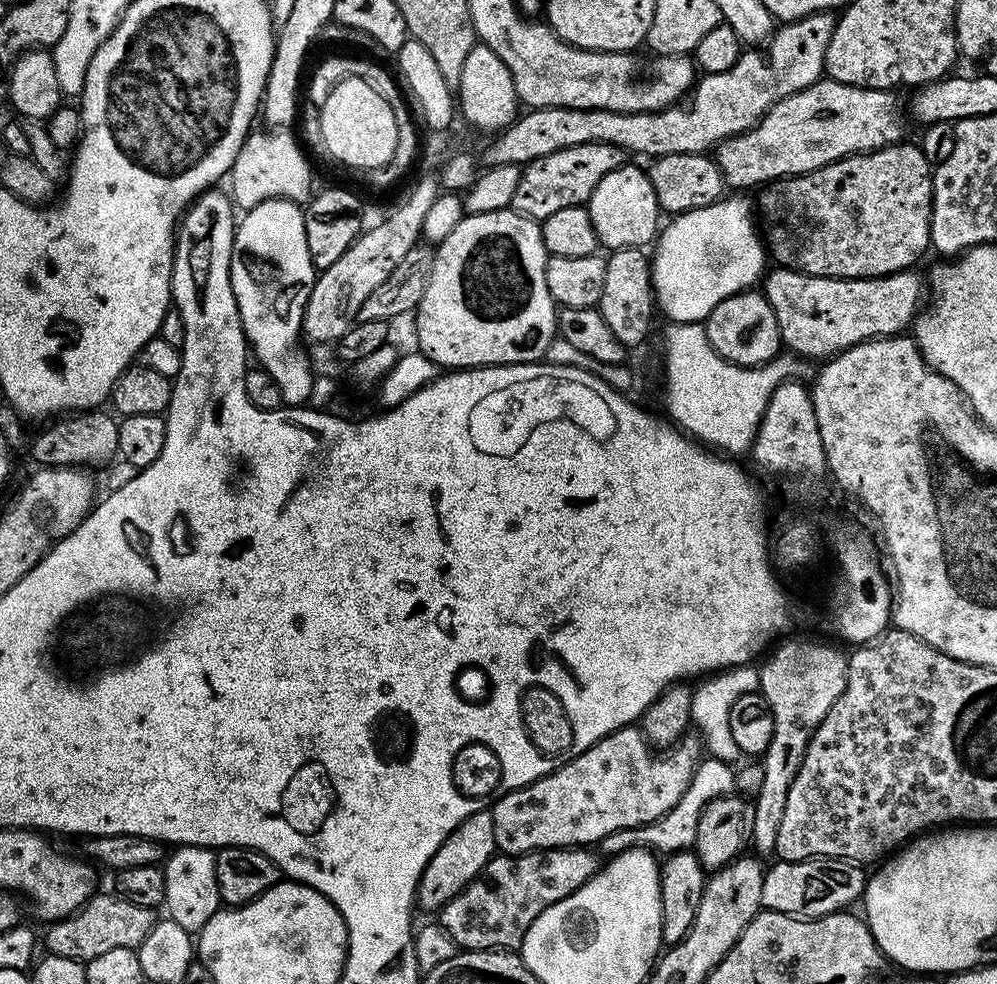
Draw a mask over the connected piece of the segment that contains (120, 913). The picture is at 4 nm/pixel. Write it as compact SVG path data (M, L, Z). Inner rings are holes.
M115 894L100 895L92 895L73 916L53 920L47 925L48 933L42 936L42 941L51 955L87 962L109 950L140 947L157 922L157 913L146 906L134 906L134 902L126 902Z

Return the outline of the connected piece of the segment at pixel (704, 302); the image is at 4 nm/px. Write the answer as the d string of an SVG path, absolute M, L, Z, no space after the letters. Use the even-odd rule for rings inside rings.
M732 194L727 198L721 198L716 201L715 204L710 206L702 206L702 210L690 210L689 212L682 212L671 217L672 220L663 225L662 231L659 233L658 239L655 241L654 249L656 248L656 253L653 251L650 256L650 263L652 265L652 294L654 297L654 304L657 309L660 308L669 317L667 318L671 323L674 324L699 324L707 320L709 314L714 310L714 306L718 306L718 302L722 302L726 298L730 298L734 294L743 292L745 290L751 289L752 284L761 279L765 275L766 265L764 266L764 256L766 260L766 248L762 243L761 233L758 231L757 225L754 223L754 208L751 203L748 204L743 200L743 195Z

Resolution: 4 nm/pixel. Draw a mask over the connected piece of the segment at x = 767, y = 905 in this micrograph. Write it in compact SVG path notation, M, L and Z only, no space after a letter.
M809 858L790 862L780 860L773 868L769 867L762 882L762 905L767 911L781 912L787 916L794 916L801 920L816 920L820 916L829 916L832 912L839 912L852 906L864 895L866 872L861 865L851 860L834 860L831 858Z

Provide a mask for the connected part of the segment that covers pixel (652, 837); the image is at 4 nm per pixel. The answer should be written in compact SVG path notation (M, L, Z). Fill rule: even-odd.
M715 758L701 759L696 765L696 774L692 777L686 794L661 820L645 824L642 828L623 828L621 832L616 832L603 841L602 849L604 848L605 852L603 855L611 858L620 852L625 852L628 848L649 848L657 853L664 852L663 854L689 851L696 843L698 818L702 814L702 810L706 810L706 806L714 798L729 795L735 786L736 773L729 761Z

